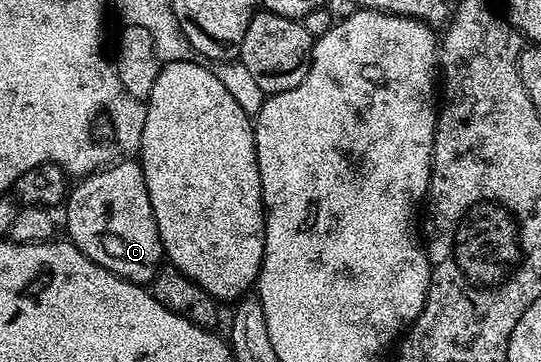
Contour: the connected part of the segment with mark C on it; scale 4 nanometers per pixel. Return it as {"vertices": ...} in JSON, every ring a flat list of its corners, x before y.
{"vertices":[[133,160,107,166,84,175,78,181,81,183,78,186,76,183,68,191,63,203,63,230,69,233,66,234,68,241,95,264,115,272,128,282,152,283,163,265,163,251,141,163]]}

